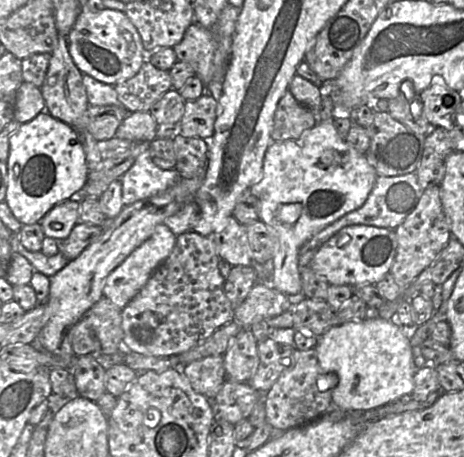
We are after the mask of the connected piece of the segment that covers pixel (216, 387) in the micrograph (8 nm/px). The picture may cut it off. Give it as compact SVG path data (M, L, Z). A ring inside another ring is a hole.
M223 355L204 357L180 367L193 389L209 400L215 397L226 381Z

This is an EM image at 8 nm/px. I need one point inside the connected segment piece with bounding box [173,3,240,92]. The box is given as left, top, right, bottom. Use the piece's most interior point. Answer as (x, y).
(207, 50)

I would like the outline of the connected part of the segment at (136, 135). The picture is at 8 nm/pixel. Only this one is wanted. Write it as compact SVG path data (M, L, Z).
M131 112L117 128L115 138L137 143L150 143L157 138L157 126L150 112Z

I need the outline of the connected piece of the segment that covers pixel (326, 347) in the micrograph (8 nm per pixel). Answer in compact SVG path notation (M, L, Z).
M377 317L374 319L364 319L361 322L347 322L341 325L333 326L318 337L314 348L317 352L318 362L322 370L326 373L336 373L339 378L337 386L332 390L332 408L339 408L343 411L368 411L399 400L403 396L410 394L414 389L414 375L416 370L420 368L417 368L414 364L408 330L403 329L403 327L396 321L385 320Z

